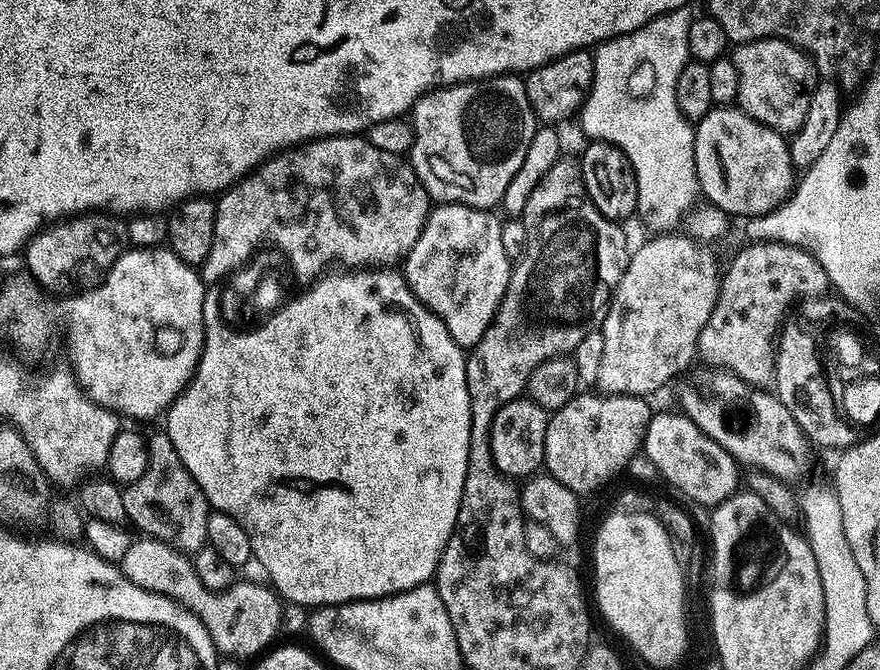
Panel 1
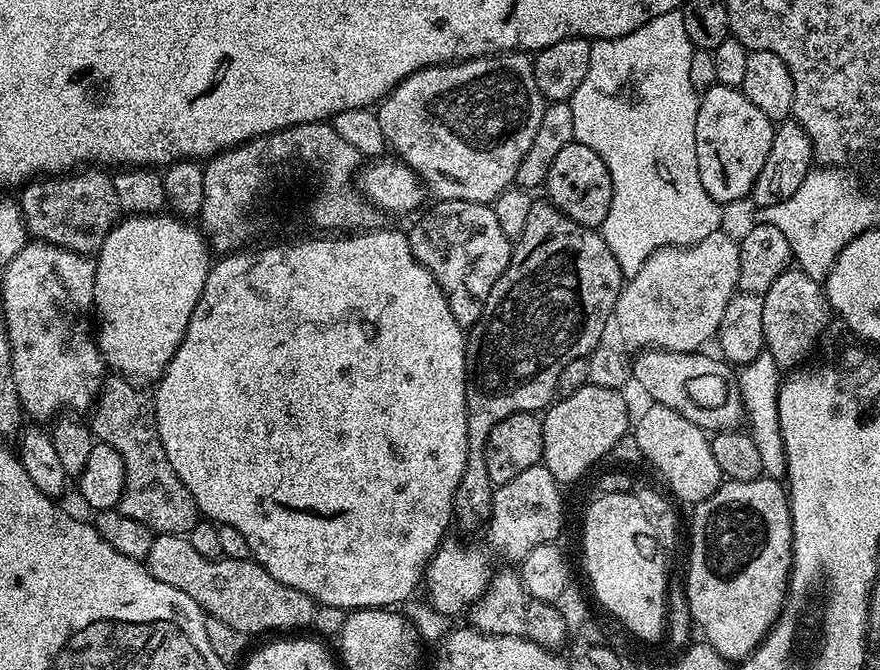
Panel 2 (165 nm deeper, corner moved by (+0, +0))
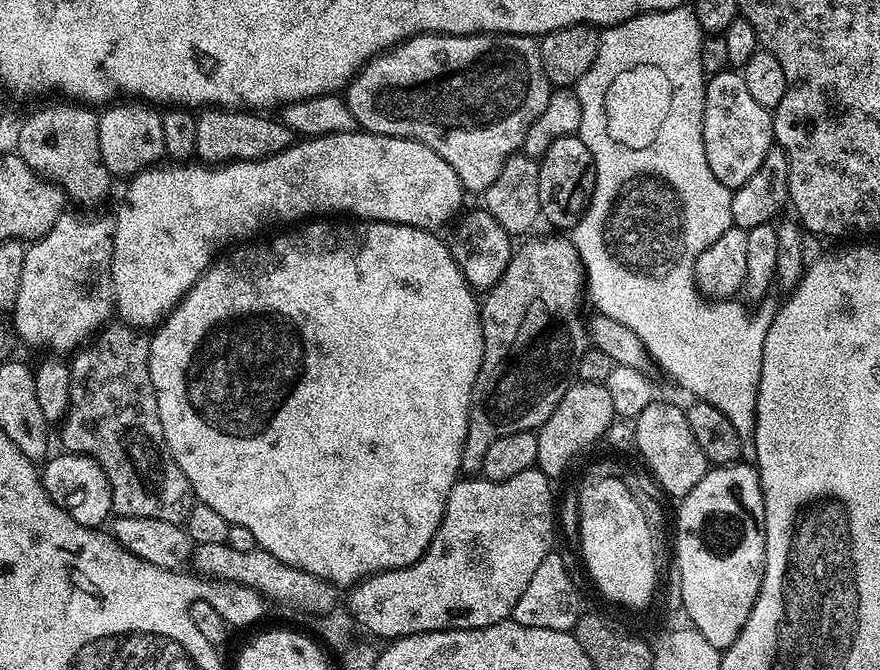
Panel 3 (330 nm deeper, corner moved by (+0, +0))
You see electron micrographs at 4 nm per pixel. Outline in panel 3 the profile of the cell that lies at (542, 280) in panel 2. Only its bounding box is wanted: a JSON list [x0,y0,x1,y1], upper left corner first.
[460,235,590,478]

